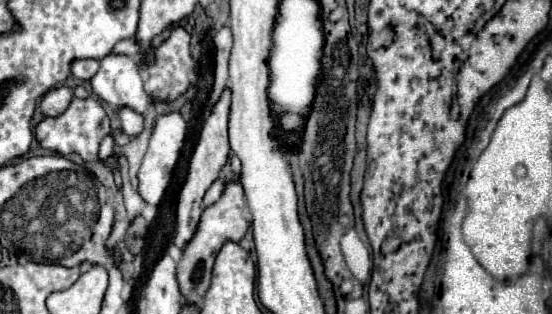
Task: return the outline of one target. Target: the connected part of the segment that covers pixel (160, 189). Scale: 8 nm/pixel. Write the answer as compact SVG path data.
M177 112L161 116L155 124L155 130L153 130L153 136L149 142L149 150L143 158L143 164L141 164L139 174L137 174L139 176L139 194L149 206L159 206L159 202L161 202L161 198L163 198L169 182L171 182L181 155L183 142L185 142L185 132L187 132L187 124L183 122L181 114L177 114Z

